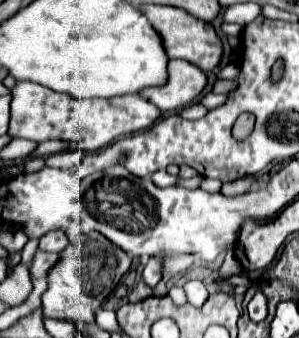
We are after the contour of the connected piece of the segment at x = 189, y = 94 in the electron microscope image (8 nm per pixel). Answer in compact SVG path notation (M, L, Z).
M183 59L169 61L167 85L159 85L155 89L143 89L141 97L147 97L153 105L157 105L163 113L171 113L191 105L207 85L205 73Z

